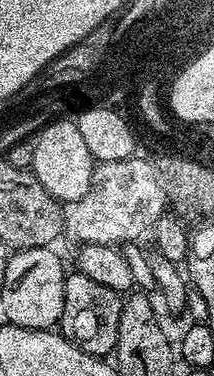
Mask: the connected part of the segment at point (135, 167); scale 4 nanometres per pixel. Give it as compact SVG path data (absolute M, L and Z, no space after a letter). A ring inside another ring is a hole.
M137 154L130 158L122 158L118 162L99 162L92 169L90 190L82 194L82 198L71 201L64 208L64 232L70 239L82 244L110 244L123 246L139 241L140 235L153 227L156 219L166 212L169 203L165 192L165 182L162 172L151 159L143 160L143 155Z

